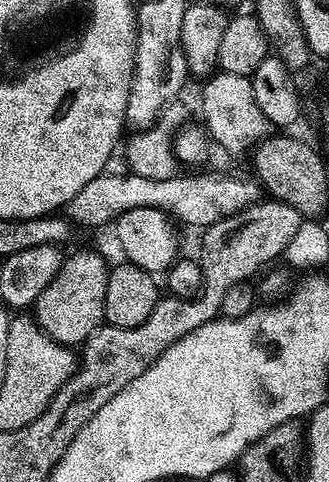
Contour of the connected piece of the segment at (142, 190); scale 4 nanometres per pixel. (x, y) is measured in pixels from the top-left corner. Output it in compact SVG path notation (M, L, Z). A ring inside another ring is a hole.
M104 173L93 177L89 185L81 185L81 190L67 202L65 215L74 226L75 223L79 227L103 227L106 223L108 226L114 224L115 220L121 217L121 213L129 213L129 209L152 207L164 211L168 217L180 224L183 222L191 227L206 229L225 217L236 215L238 211L251 207L261 199L260 184L251 177L242 179L239 175L176 173L171 179L153 181L149 177L130 173L111 174Z

